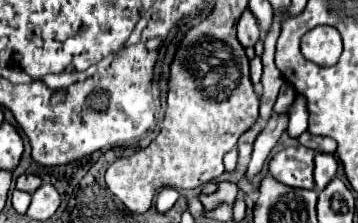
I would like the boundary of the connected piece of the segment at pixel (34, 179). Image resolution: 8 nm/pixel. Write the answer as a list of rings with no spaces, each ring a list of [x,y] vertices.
[[[22,174],[18,180],[16,180],[16,188],[18,190],[24,190],[24,192],[34,192],[38,186],[42,184],[42,180],[40,180],[40,176],[36,176],[36,174]]]

